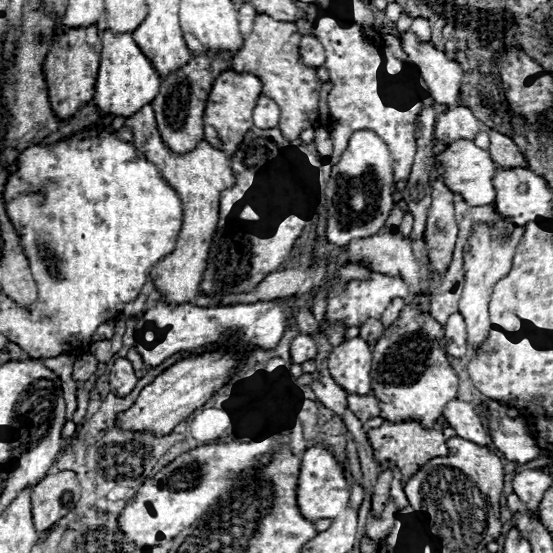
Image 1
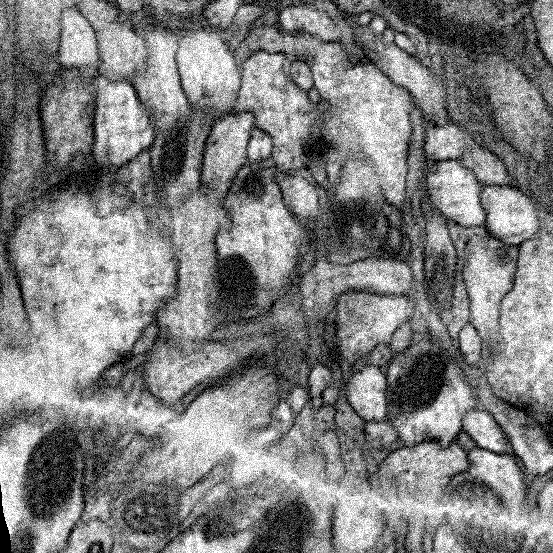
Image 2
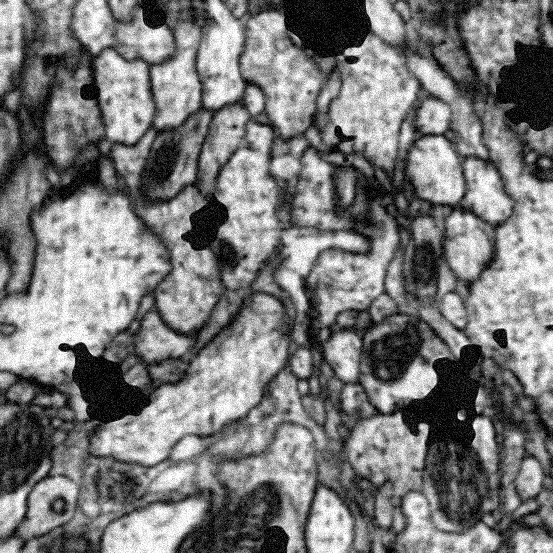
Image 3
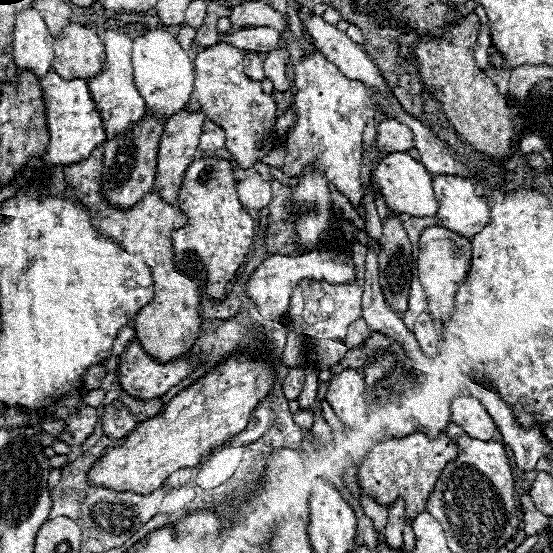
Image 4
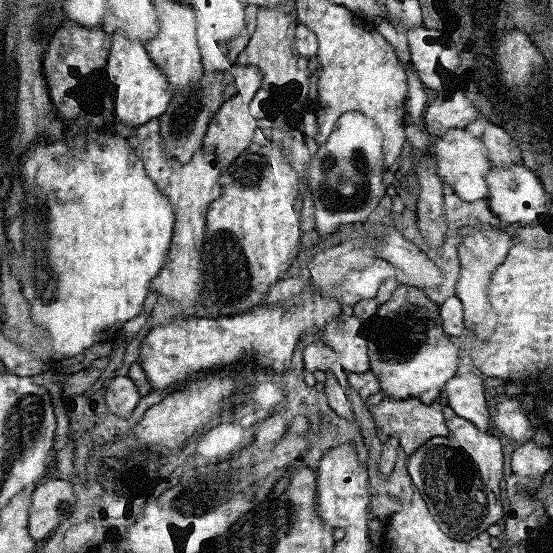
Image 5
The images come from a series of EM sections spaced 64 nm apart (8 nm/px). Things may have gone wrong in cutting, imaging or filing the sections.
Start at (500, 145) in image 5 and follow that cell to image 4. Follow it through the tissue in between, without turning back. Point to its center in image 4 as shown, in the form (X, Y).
(435, 155)

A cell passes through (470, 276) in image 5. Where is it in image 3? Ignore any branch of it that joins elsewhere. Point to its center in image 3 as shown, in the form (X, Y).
(468, 248)

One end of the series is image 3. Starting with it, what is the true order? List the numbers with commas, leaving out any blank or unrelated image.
3, 4, 2, 1, 5

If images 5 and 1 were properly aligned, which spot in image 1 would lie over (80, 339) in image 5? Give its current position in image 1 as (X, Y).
(87, 319)

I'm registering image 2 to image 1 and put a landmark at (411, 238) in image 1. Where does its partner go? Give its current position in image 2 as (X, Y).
(411, 261)

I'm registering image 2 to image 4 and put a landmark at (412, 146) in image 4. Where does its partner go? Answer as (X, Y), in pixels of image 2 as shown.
(458, 154)

